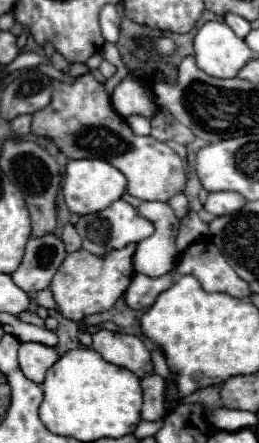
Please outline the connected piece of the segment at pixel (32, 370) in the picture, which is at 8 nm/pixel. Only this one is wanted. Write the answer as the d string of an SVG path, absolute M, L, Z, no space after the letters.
M21 343L19 345L19 365L21 371L35 383L41 383L45 379L45 373L51 365L55 365L59 355L53 347L41 345L41 343Z

